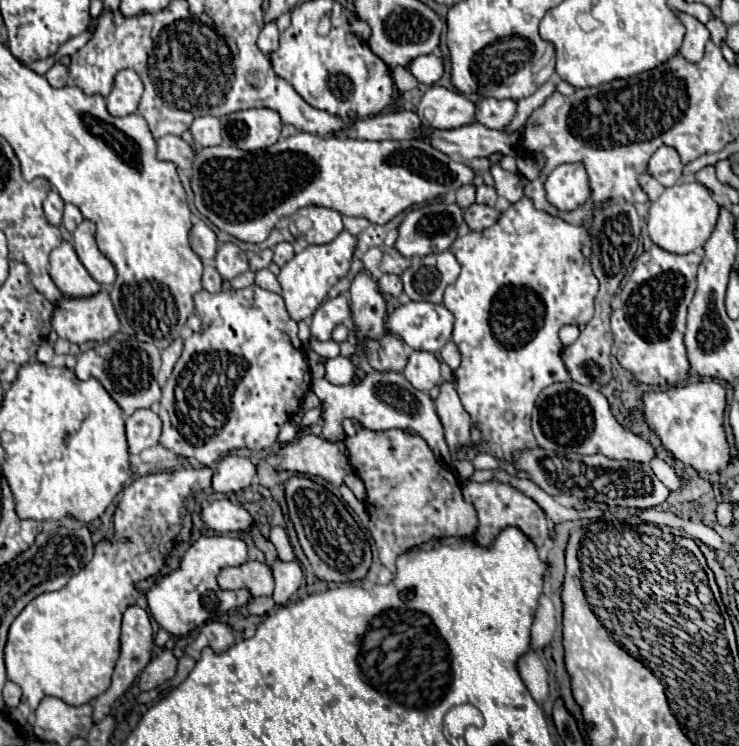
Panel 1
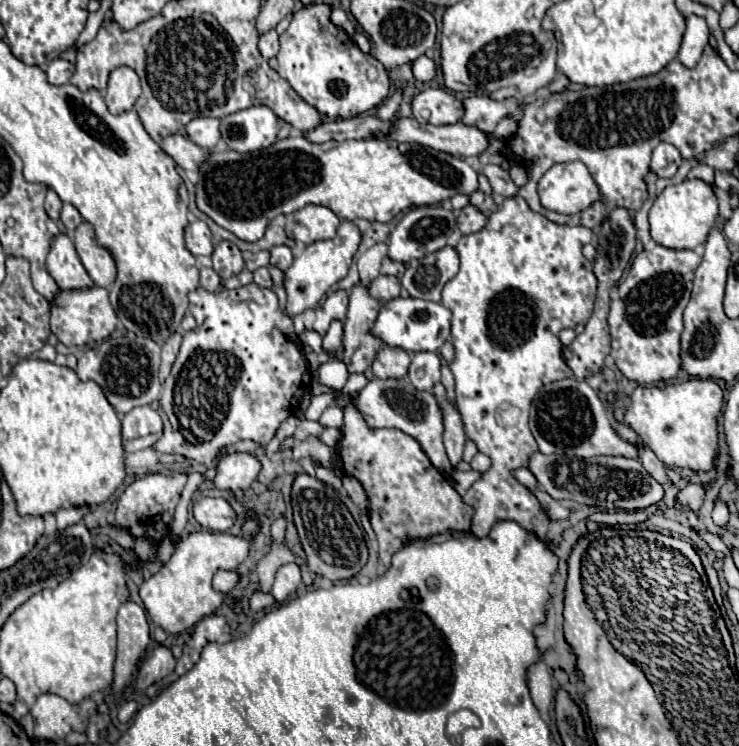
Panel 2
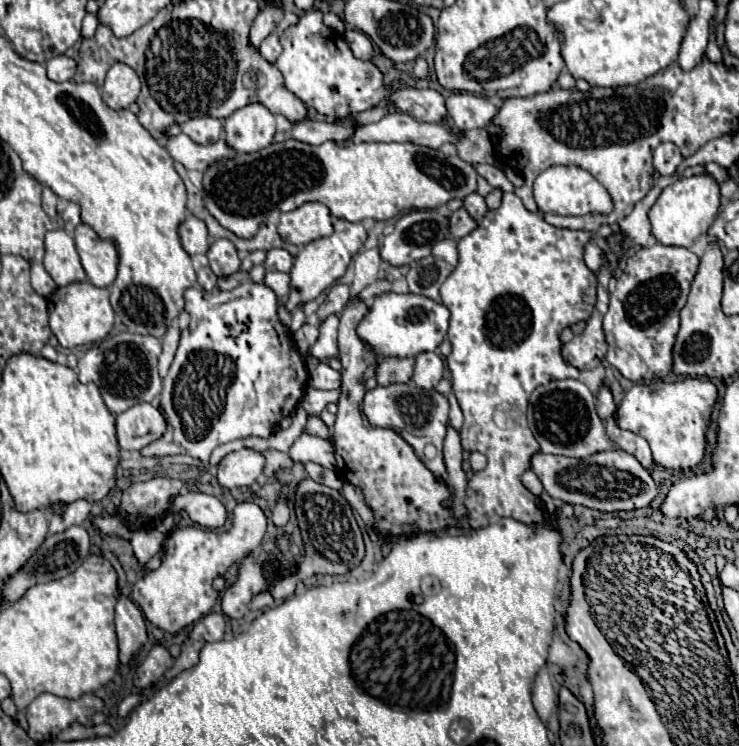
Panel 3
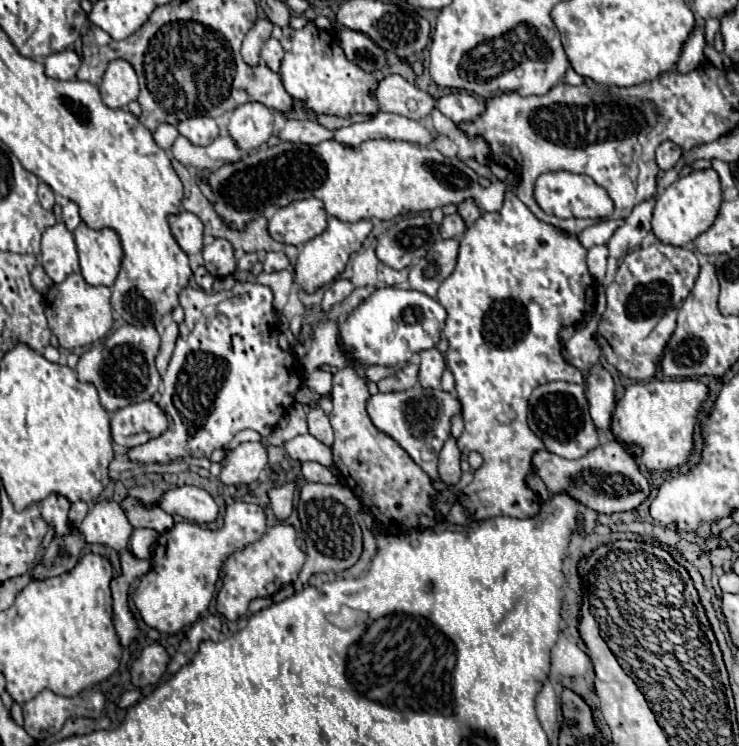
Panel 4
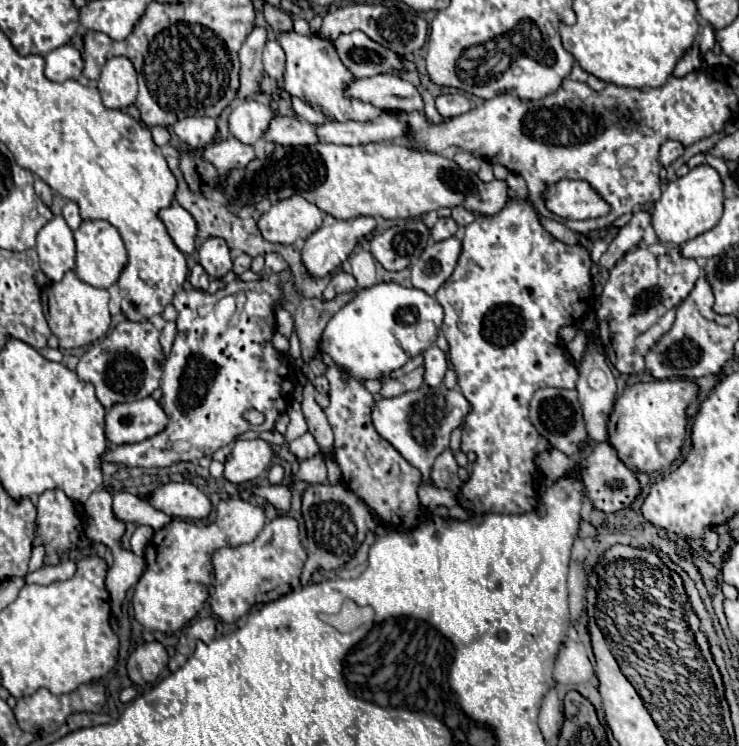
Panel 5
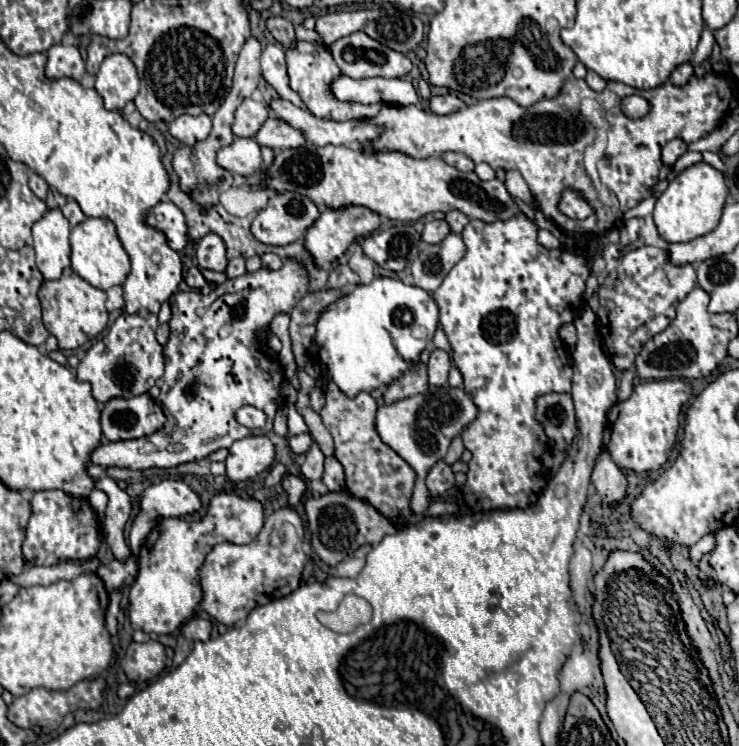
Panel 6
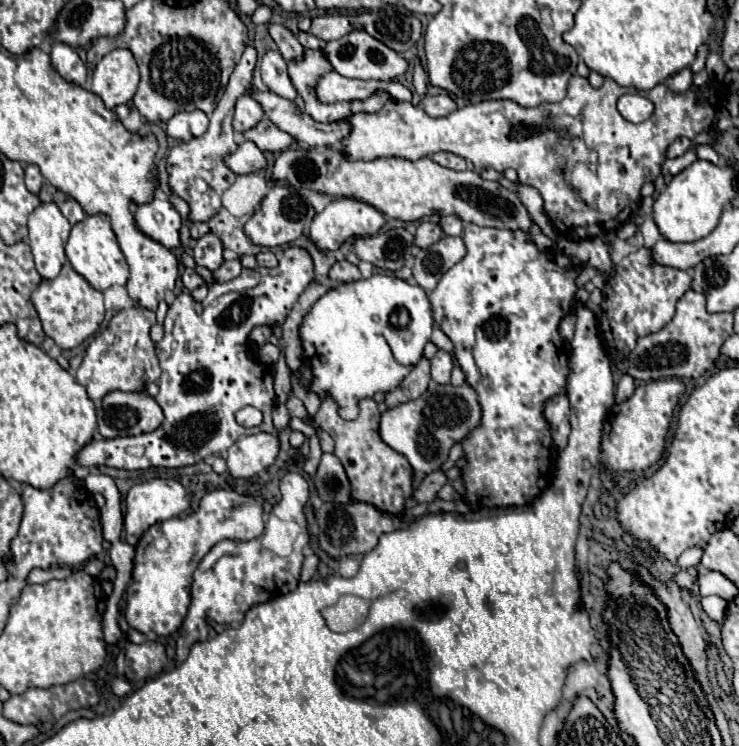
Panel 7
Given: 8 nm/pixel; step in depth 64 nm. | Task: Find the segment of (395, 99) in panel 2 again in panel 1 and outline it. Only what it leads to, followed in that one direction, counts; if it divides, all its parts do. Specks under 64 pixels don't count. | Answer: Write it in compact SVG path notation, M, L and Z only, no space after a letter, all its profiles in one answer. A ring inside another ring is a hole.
M396 66L392 70L392 76L394 76L396 84L398 84L398 92L408 92L408 90L418 86L418 80L408 72L406 66Z

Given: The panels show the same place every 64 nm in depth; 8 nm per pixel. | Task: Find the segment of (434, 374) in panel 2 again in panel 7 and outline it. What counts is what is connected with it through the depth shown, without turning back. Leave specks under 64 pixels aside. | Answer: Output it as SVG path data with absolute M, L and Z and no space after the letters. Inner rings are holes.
M438 350L430 360L430 364L432 364L432 380L438 384L448 384L452 372L452 356L444 350Z

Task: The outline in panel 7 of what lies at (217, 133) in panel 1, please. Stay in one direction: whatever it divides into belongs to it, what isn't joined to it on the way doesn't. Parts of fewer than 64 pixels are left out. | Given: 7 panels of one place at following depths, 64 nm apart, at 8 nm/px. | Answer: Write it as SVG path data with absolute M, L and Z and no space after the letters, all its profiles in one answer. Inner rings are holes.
M200 110L178 112L166 124L168 136L172 136L180 142L188 142L196 136L202 136L206 130L208 130L208 116Z

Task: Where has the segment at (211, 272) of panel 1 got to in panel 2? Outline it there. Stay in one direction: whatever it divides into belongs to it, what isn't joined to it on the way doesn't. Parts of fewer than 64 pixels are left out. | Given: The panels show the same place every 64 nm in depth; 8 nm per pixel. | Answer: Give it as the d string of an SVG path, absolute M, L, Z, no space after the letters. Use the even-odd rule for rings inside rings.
M202 268L200 270L200 286L206 288L208 292L216 292L222 286L222 278L212 268Z

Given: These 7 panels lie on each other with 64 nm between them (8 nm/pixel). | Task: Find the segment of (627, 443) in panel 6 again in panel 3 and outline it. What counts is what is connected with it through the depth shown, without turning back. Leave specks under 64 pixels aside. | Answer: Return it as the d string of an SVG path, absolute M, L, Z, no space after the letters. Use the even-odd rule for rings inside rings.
M684 378L680 382L650 382L636 384L622 400L616 422L620 428L642 436L650 448L654 462L668 470L698 468L706 454L706 432L710 414L718 400L718 390L710 380Z

